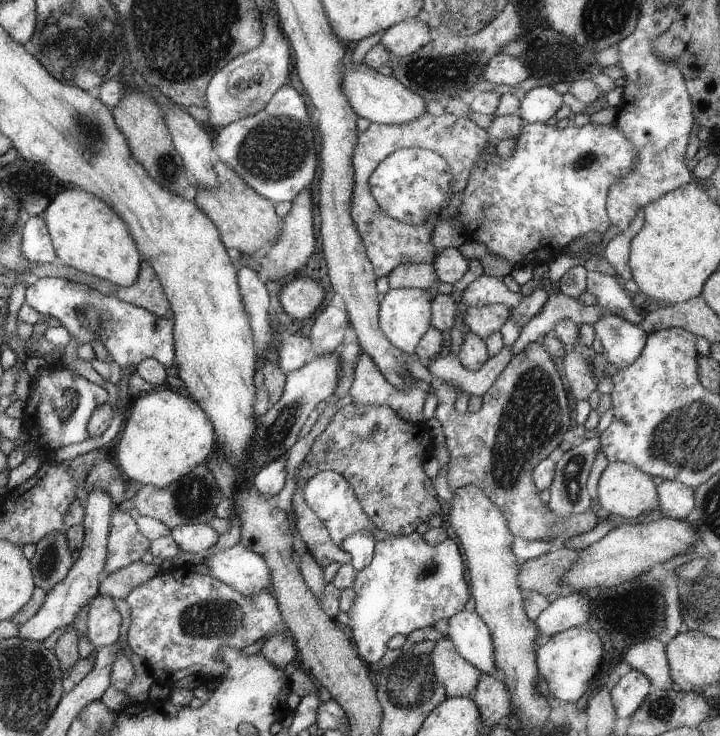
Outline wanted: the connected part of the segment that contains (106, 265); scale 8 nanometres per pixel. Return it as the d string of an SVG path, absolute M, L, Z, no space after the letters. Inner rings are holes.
M63 190L59 192L45 212L41 214L45 226L51 234L57 258L63 266L71 266L89 276L103 278L117 286L133 286L141 268L141 250L135 238L129 232L129 226L121 220L121 216L105 204L101 198L85 192L85 190Z

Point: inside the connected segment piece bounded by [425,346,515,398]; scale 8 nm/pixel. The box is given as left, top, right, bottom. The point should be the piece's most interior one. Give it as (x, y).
(446, 367)

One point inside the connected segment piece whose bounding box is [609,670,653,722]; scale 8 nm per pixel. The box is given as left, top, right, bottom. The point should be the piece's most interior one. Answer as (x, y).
(626, 696)

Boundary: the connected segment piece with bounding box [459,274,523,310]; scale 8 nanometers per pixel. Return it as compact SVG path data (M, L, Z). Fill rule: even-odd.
M487 274L479 276L477 280L473 280L463 292L461 292L461 304L459 306L467 306L467 308L475 308L475 306L493 306L493 304L503 304L507 308L517 308L521 304L523 296L509 292L503 286L501 278L491 278Z

